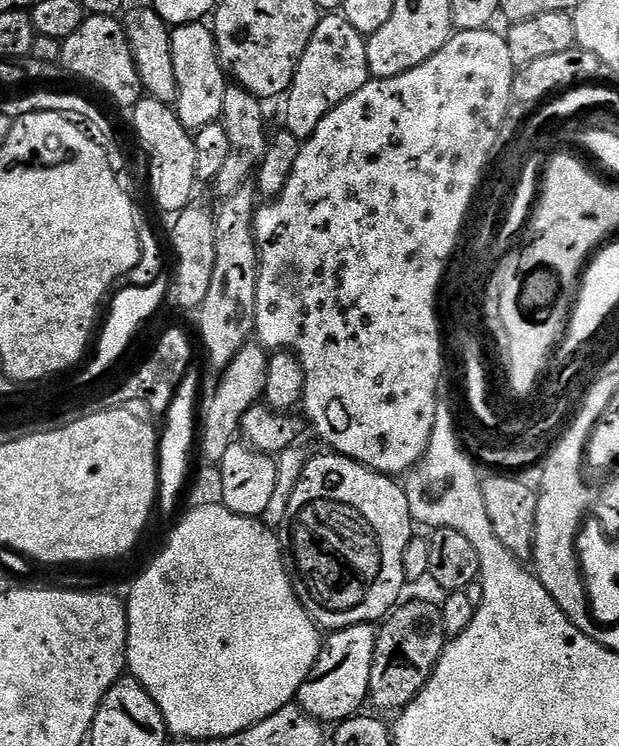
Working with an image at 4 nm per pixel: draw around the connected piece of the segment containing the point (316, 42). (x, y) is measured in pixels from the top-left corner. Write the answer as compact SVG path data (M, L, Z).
M342 14L321 15L318 26L306 46L306 54L298 62L294 82L288 88L284 104L283 127L301 142L309 140L318 130L318 122L336 105L346 102L350 94L358 94L369 82L366 62L367 39Z

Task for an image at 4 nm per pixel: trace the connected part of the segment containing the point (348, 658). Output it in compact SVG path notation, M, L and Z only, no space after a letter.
M355 624L349 628L337 628L321 647L316 664L310 670L306 682L299 684L295 703L310 718L324 726L335 726L351 720L361 711L369 699L370 670L374 662L377 629L370 624Z

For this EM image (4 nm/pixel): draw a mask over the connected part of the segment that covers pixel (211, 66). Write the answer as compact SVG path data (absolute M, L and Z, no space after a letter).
M207 23L177 24L171 34L170 55L174 57L174 78L178 82L174 107L182 126L195 134L202 126L219 121L230 80L220 64L216 39Z

